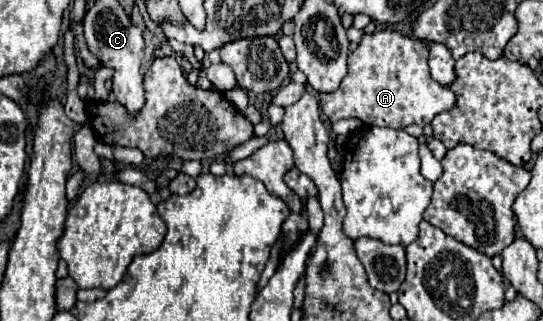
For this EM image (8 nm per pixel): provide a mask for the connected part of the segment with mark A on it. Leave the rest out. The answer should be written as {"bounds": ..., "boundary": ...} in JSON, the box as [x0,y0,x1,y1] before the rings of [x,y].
{"bounds":[320,30,456,128],"boundary":[[[392,30],[364,34],[356,50],[348,56],[348,74],[340,82],[340,88],[332,94],[320,94],[320,108],[330,122],[338,122],[342,118],[358,118],[368,126],[392,128],[406,128],[408,124],[430,124],[436,114],[450,110],[454,104],[456,96],[452,94],[452,90],[438,84],[428,72],[428,46],[418,38],[402,36],[400,32]]]}

